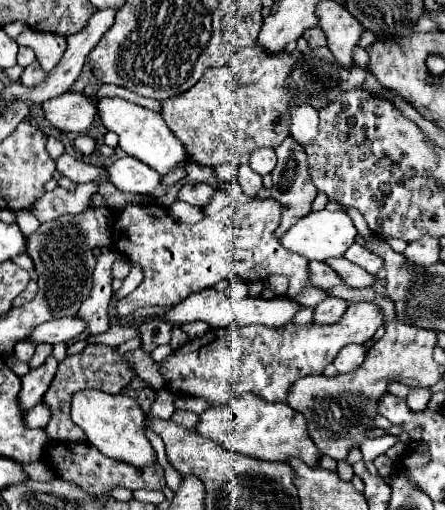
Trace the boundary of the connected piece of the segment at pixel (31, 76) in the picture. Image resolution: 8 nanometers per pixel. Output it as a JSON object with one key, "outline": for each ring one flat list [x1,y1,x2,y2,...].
{"outline":[[31,63,29,67,25,67,25,71,21,75,21,83,27,87,37,87,39,83,43,83,45,77,47,77,47,71,43,67,39,67,39,63]]}

